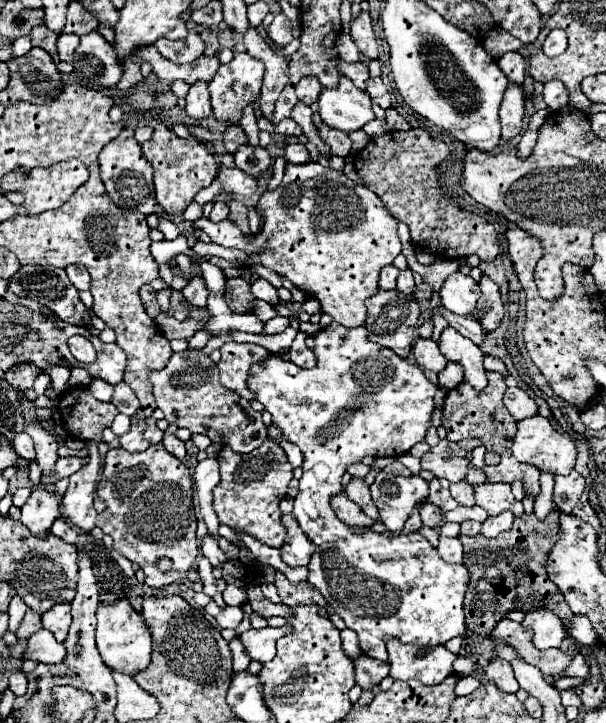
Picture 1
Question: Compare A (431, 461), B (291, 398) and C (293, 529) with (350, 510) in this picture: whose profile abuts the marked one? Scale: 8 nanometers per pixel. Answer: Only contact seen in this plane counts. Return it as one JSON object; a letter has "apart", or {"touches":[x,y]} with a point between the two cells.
{"A":"apart","B":{"touches":[341,519]},"C":"apart"}

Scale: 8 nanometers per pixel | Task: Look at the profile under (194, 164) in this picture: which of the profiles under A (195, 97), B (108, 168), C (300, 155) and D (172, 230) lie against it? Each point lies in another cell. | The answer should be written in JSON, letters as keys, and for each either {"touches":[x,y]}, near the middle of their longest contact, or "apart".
{"A":"apart","B":{"touches":[152,176]},"C":"apart","D":{"touches":[168,215]}}

